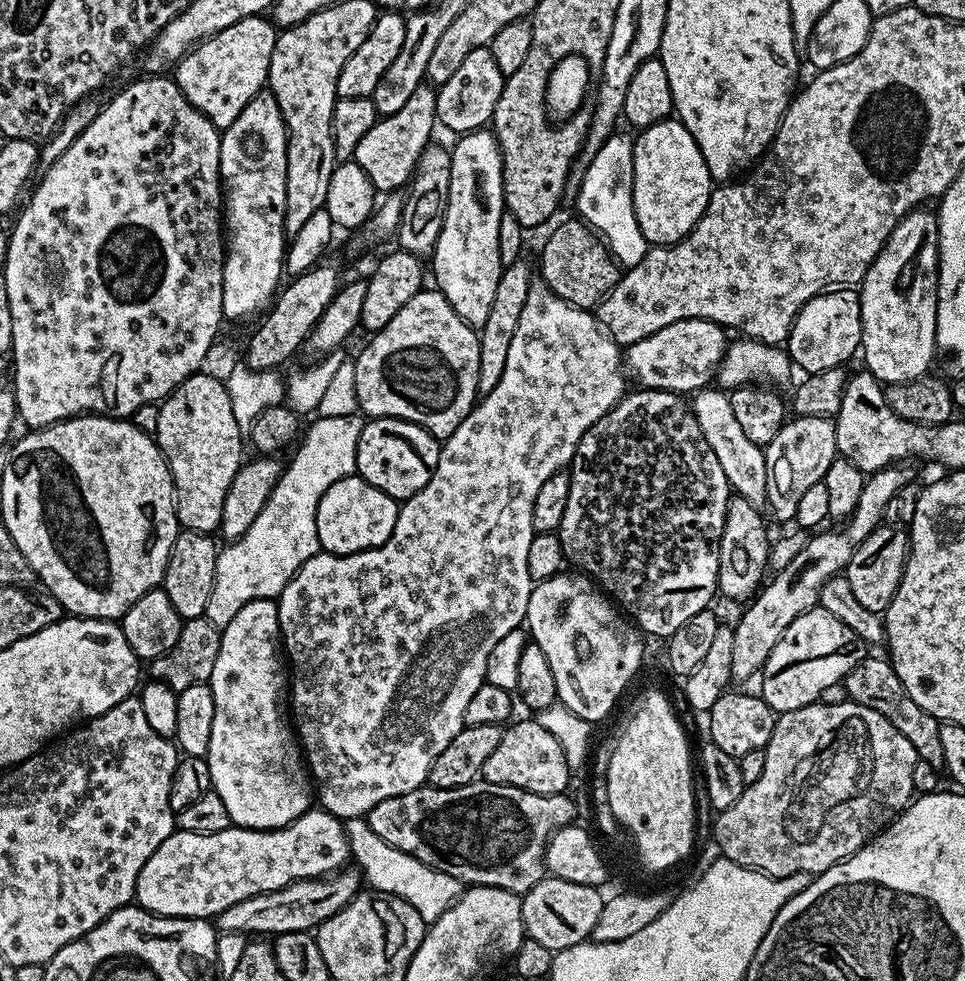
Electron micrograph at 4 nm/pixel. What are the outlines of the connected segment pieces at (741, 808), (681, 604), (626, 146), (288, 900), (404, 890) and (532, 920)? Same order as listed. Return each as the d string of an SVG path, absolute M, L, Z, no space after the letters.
M817 702L802 706L793 712L783 713L776 721L774 734L770 734L770 742L765 746L764 753L766 766L758 777L758 782L747 785L742 798L738 798L734 806L715 813L716 825L712 828L712 836L716 839L717 846L720 847L719 855L723 859L755 872L765 872L768 876L789 876L799 872L819 874L826 871L830 866L855 854L869 840L883 832L908 807L914 796L912 783L914 782L914 766L918 759L914 746L910 746L910 742L906 742L902 733L885 716L878 714L878 710L870 710L870 706L851 702L842 705L824 705Z
M640 388L636 392L629 391L614 407L609 410L576 444L576 453L572 455L570 465L570 498L566 498L566 514L562 514L562 522L558 535L562 542L564 559L573 569L591 578L617 605L628 607L627 615L631 617L641 633L667 638L687 622L694 614L705 611L717 595L718 589L718 550L722 538L722 526L726 522L726 510L730 499L730 489L726 474L722 474L722 466L718 466L718 458L710 450L698 422L694 418L689 401L683 395L674 392L660 392L657 388Z
M614 134L587 161L588 169L583 169L580 187L575 193L579 219L583 220L593 232L599 234L608 245L613 258L621 269L638 266L648 253L649 245L644 240L642 230L638 230L638 218L634 214L632 183L634 182L634 140L630 135Z
M345 866L338 872L319 877L315 880L296 880L282 890L270 890L242 902L234 902L220 915L215 917L214 924L221 933L241 932L245 934L264 934L269 932L272 938L291 932L312 932L320 923L348 905L356 893L361 891L362 876L355 867Z
M349 819L346 831L351 859L362 873L363 879L367 883L369 880L372 883L369 885L377 892L384 892L388 896L397 896L410 902L410 906L418 910L418 914L424 921L437 920L460 896L462 885L459 880L450 878L450 874L442 874L426 866L418 858L382 842L382 838L378 838L378 834L370 830L367 819Z
M554 875L539 880L531 890L523 893L520 902L527 939L542 942L542 946L546 946L553 954L585 943L592 935L594 922L598 922L598 914L602 914L605 897L600 894L600 888L566 882Z

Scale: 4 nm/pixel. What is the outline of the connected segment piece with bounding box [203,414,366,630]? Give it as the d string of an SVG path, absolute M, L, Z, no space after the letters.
M317 415L309 428L307 425L299 441L300 449L281 471L270 498L266 498L266 506L262 506L262 514L254 518L242 538L225 543L217 551L214 590L203 615L214 622L216 628L225 628L246 602L276 600L296 571L322 551L316 521L318 502L322 502L322 494L326 494L334 482L356 472L358 438L366 420L363 415L355 415Z

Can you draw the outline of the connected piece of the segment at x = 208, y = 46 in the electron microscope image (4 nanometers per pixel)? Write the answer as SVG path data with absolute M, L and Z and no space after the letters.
M263 15L242 18L242 22L234 22L234 26L201 40L180 59L174 68L176 85L215 128L226 129L242 114L246 102L267 85L277 35L277 25Z

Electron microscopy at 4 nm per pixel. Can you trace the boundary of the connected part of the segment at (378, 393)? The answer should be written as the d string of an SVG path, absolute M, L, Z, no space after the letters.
M421 290L418 294L414 294L414 298L410 298L410 302L406 302L406 306L402 306L402 310L398 310L398 314L394 314L394 318L390 318L390 322L386 322L386 326L381 332L375 333L371 337L372 340L360 353L356 356L356 400L360 403L359 411L368 418L379 418L382 416L394 416L398 420L409 420L411 424L417 424L425 428L428 433L437 438L447 438L450 434L454 434L454 430L458 430L461 422L469 416L474 405L478 400L476 387L478 386L478 354L480 353L480 337L477 329L472 328L462 318L458 318L458 314L454 310L454 306L450 306L450 302L446 302L446 298L439 290Z

